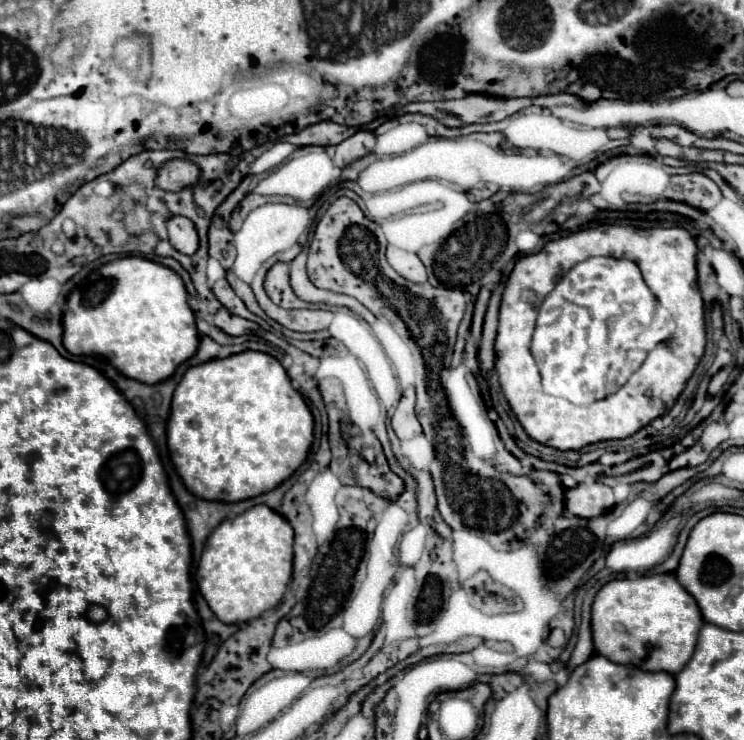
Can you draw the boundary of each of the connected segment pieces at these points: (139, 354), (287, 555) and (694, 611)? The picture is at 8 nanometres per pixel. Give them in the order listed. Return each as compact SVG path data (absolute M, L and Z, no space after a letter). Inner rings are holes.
M123 257L101 265L87 303L68 300L63 315L63 347L77 357L107 357L129 379L155 385L169 379L199 345L195 315L187 305L181 277L145 257Z
M255 505L253 509L237 515L235 519L225 519L207 539L201 561L197 565L195 581L215 617L229 625L239 625L257 619L261 613L279 605L285 595L287 583L293 571L293 529L291 525L267 505Z
M673 573L637 579L613 579L595 595L591 629L595 651L613 663L631 663L645 671L679 673L691 659L703 625L695 599L677 583Z

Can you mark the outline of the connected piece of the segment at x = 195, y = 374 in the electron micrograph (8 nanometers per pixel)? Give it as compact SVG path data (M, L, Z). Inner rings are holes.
M243 351L237 355L231 355L227 359L211 359L207 363L189 367L181 379L181 383L177 385L175 393L173 393L173 403L171 403L171 415L167 421L167 447L171 453L171 461L175 465L175 471L179 473L179 477L183 479L185 487L207 501L223 501L223 503L235 503L235 501L243 501L243 499L251 499L257 497L261 493L267 493L271 489L275 489L277 485L281 485L285 479L289 479L295 469L303 463L303 459L307 457L307 451L311 447L313 441L313 415L309 411L309 407L305 405L303 397L291 387L291 381L285 373L285 369L281 367L281 363L277 359L273 359L267 353L259 353L259 351Z

